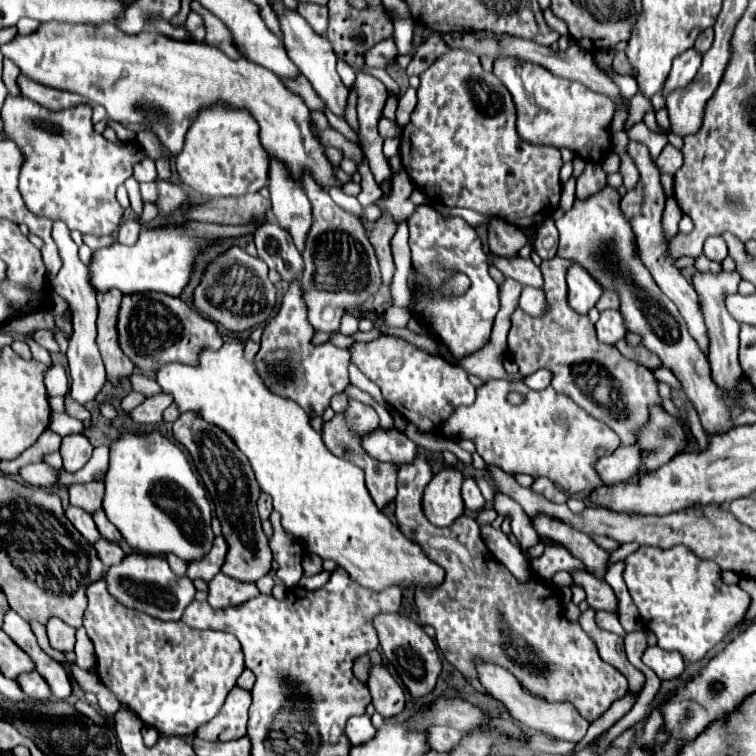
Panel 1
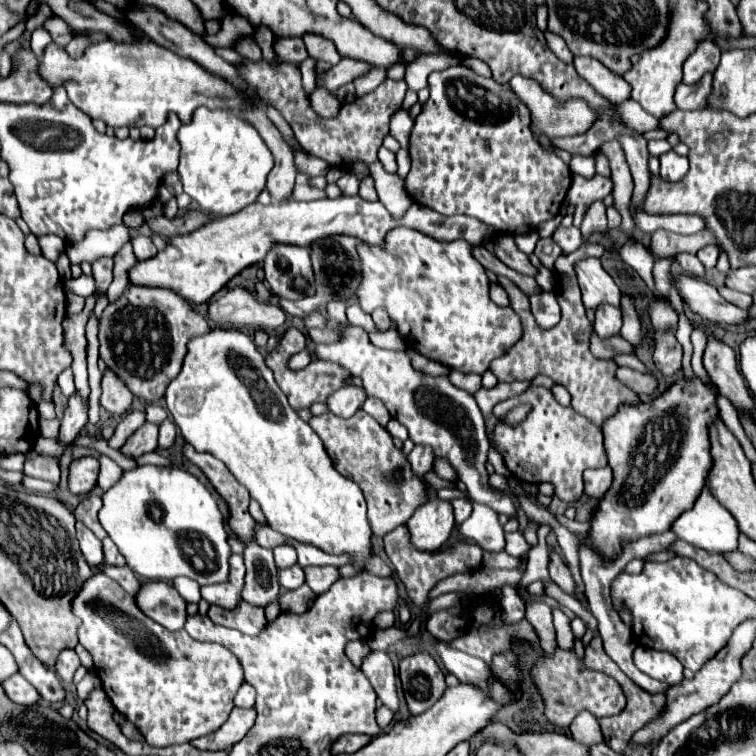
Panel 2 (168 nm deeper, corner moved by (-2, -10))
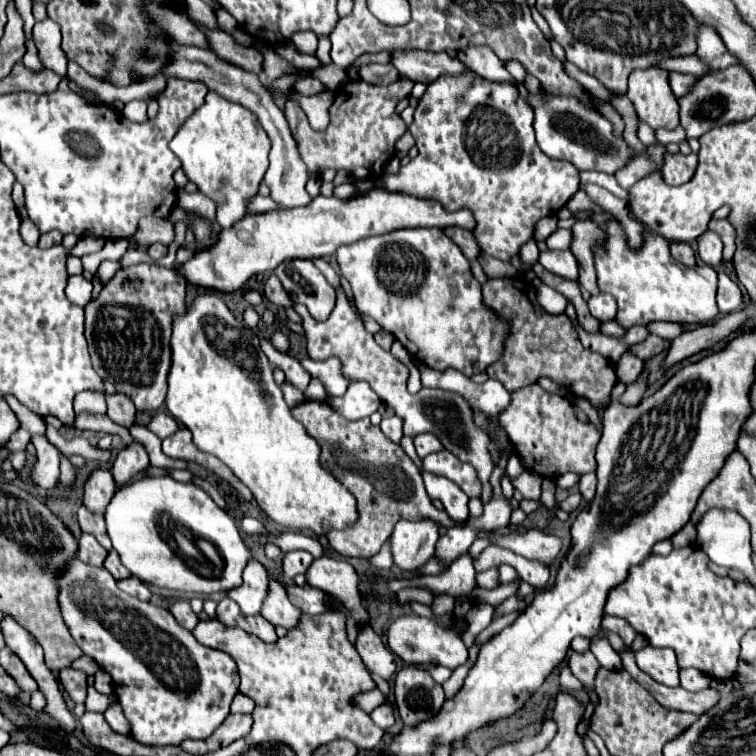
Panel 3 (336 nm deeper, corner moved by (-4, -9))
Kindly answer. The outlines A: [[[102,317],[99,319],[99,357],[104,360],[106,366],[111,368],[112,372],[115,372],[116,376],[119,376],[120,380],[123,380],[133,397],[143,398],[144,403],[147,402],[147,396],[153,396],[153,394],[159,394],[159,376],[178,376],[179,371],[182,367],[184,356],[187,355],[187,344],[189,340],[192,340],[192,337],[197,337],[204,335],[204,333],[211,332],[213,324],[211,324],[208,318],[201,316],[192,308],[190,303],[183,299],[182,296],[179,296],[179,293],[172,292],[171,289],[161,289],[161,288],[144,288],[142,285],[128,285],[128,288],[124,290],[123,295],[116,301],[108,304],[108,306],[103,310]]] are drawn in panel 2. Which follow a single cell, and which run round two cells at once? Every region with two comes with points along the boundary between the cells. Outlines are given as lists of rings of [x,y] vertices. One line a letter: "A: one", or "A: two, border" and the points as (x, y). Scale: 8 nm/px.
A: one

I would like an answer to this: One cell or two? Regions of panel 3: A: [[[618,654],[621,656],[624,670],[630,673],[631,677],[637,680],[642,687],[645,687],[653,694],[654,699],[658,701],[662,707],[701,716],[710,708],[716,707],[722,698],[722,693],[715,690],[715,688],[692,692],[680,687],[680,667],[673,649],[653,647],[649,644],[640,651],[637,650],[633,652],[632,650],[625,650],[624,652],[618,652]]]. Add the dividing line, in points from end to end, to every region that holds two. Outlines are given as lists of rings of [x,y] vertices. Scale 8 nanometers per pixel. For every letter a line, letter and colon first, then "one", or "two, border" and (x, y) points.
A: two, border (634, 652), (636, 665), (642, 671), (667, 686), (679, 687)

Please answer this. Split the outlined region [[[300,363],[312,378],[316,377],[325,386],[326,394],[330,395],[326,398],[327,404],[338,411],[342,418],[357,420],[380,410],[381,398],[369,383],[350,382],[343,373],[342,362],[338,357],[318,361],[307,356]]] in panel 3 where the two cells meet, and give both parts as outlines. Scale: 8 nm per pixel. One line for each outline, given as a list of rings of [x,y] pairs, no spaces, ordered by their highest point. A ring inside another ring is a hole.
[[[307,356],[300,363],[312,378],[316,377],[321,381],[322,385],[325,386],[326,394],[341,397],[347,392],[350,380],[344,375],[342,362],[338,357],[318,361]]]
[[[365,381],[350,382],[345,395],[327,397],[326,402],[332,409],[338,411],[342,418],[348,420],[369,417],[372,413],[378,412],[382,405],[381,398]]]

